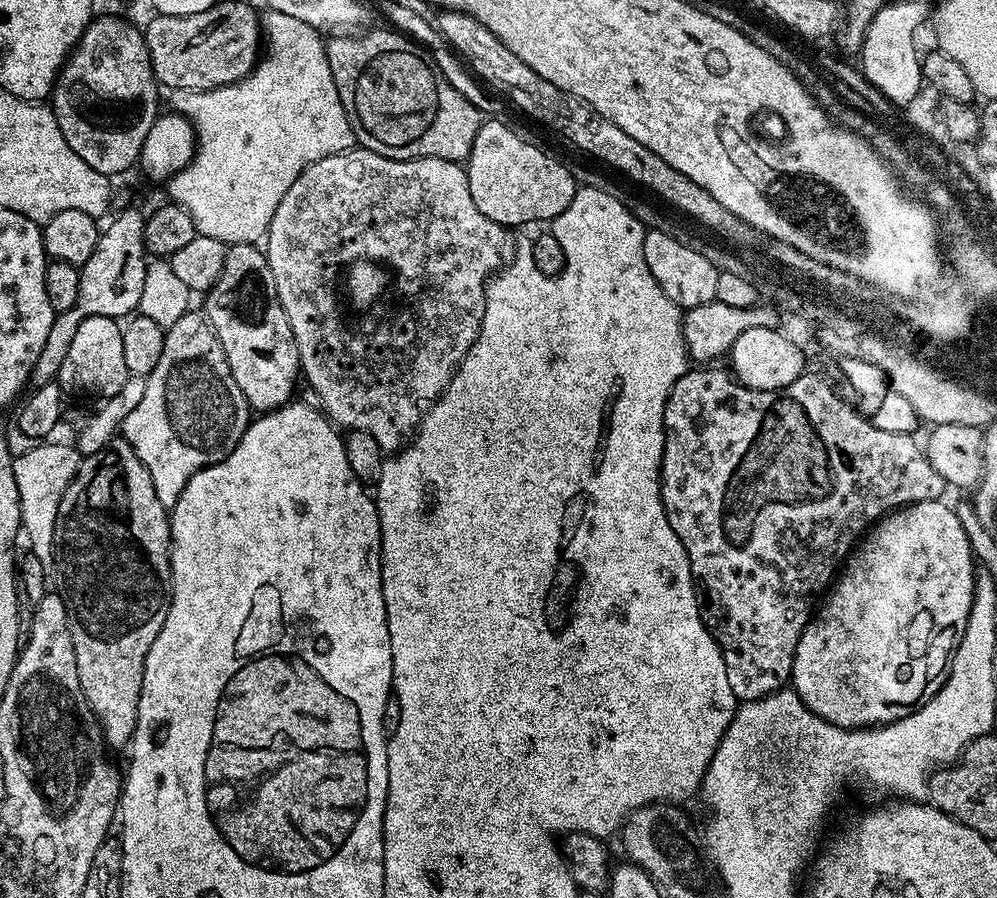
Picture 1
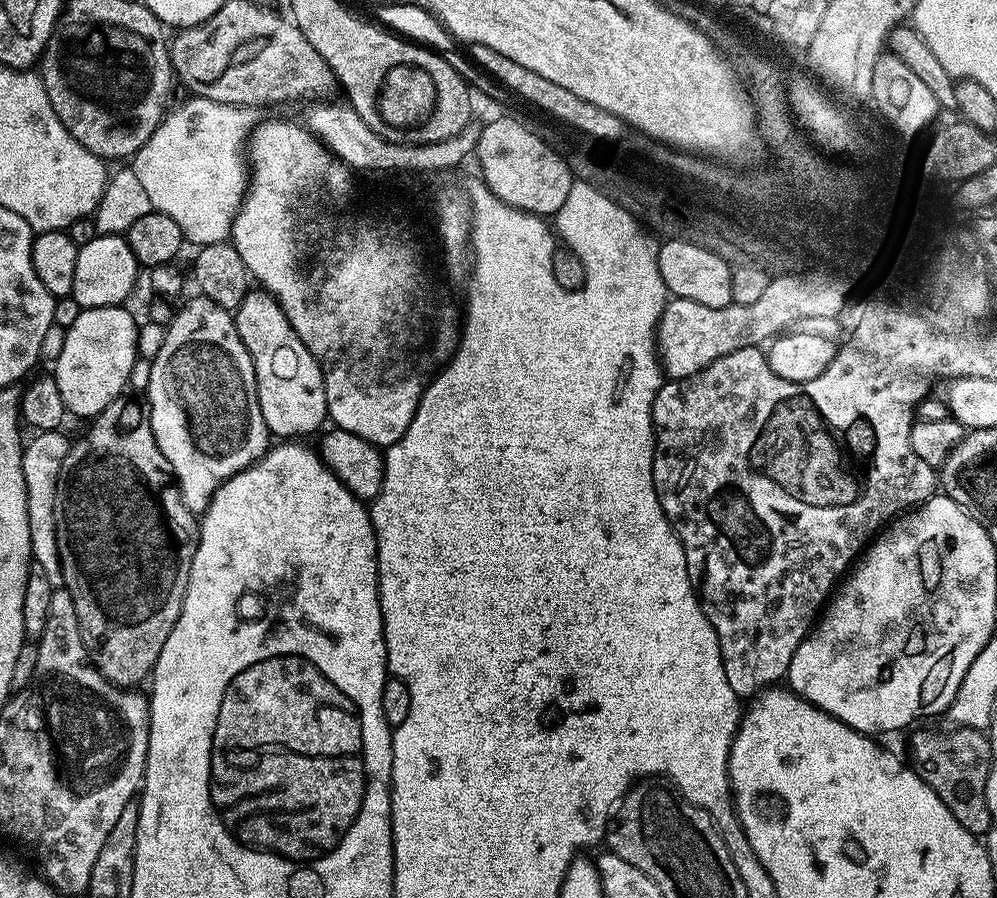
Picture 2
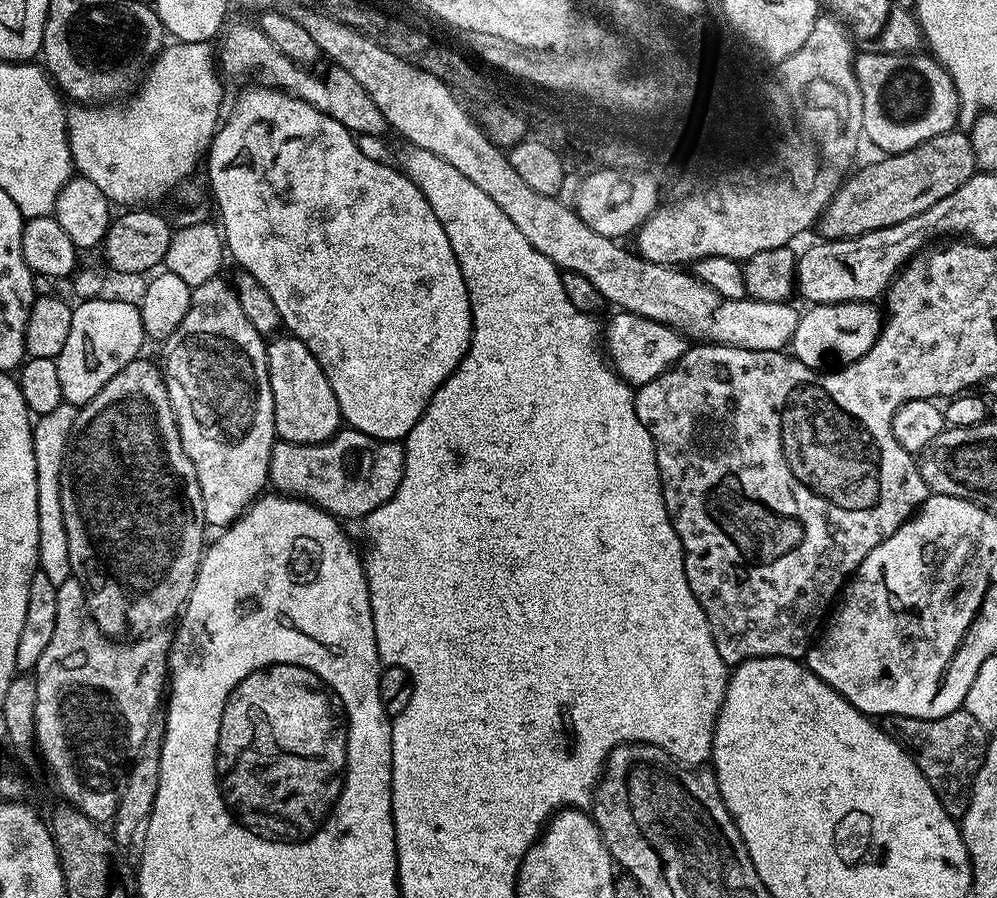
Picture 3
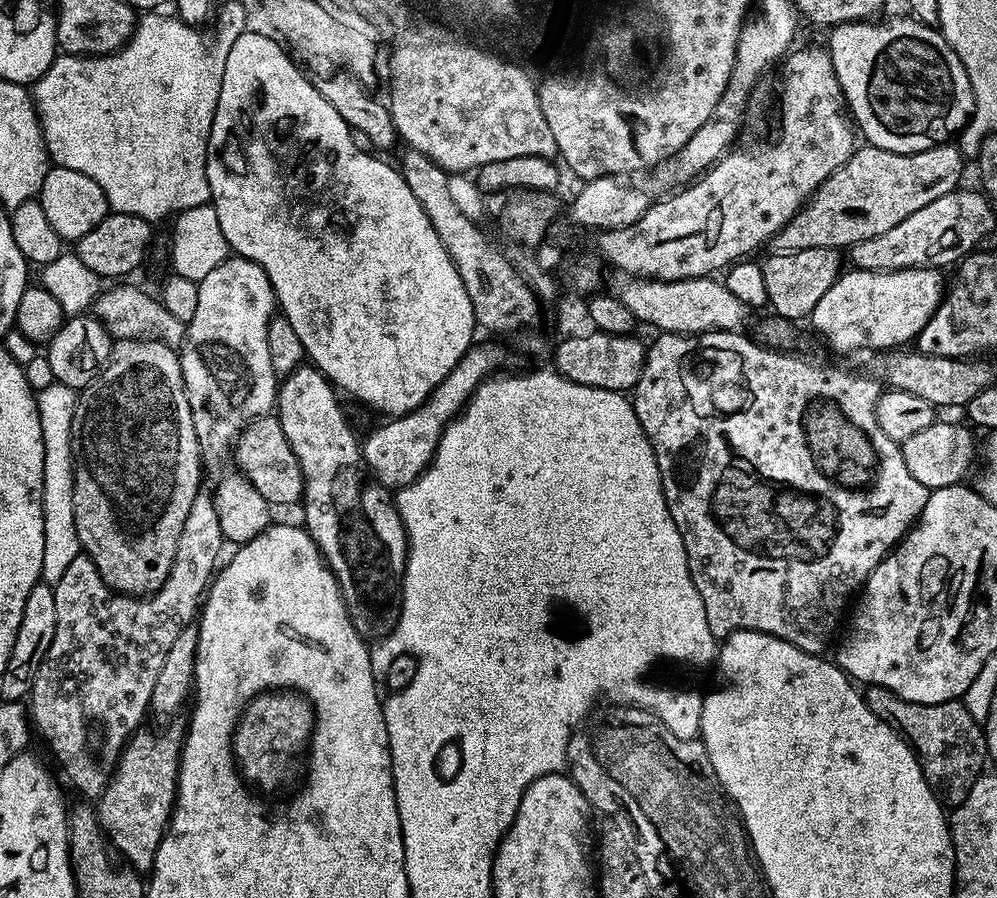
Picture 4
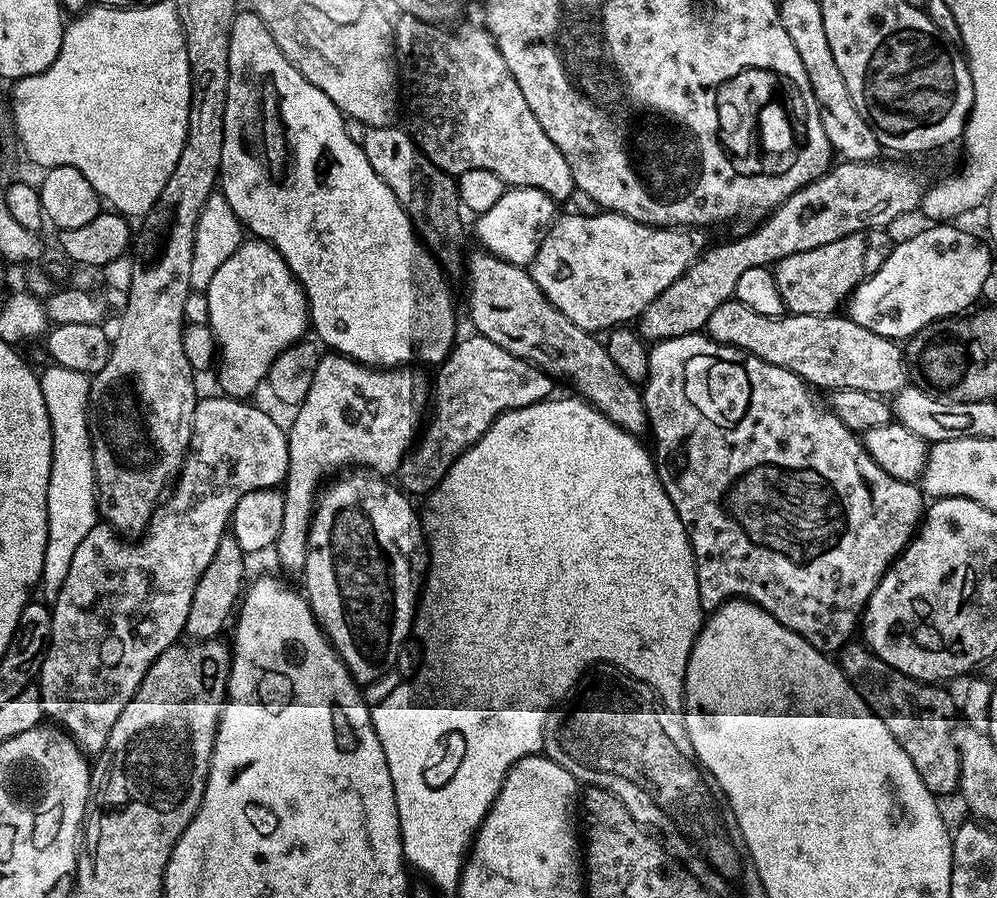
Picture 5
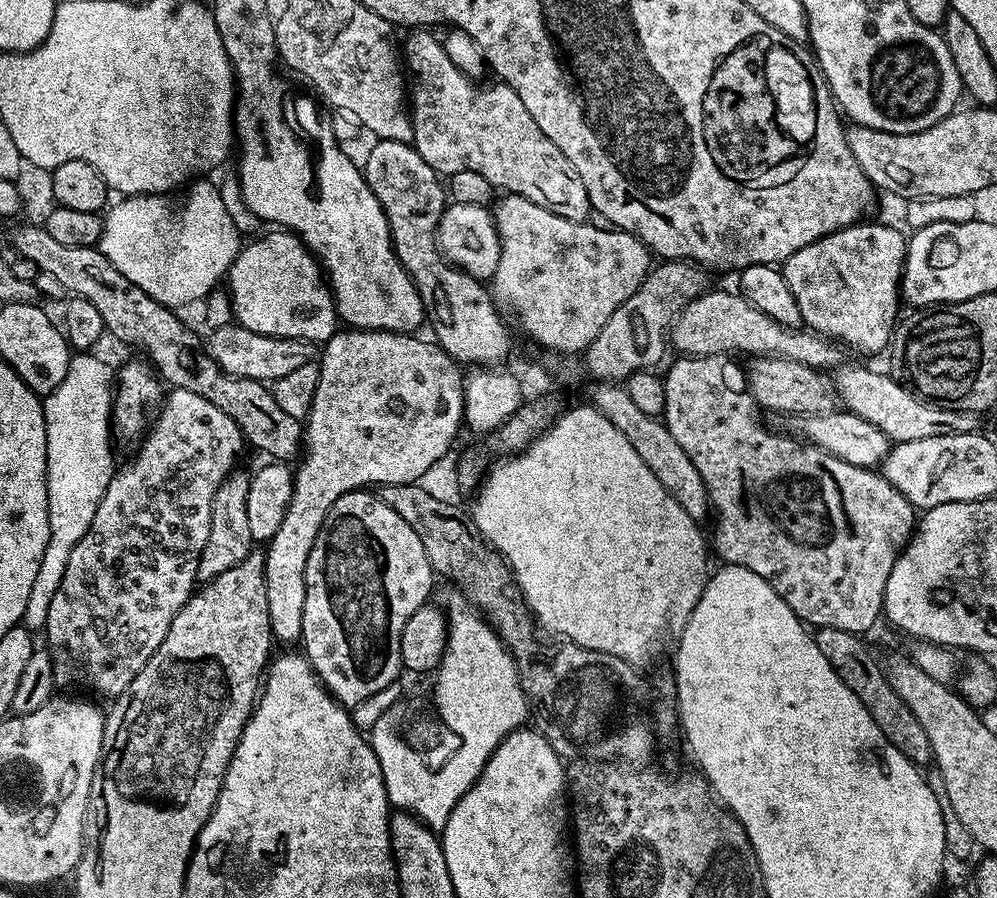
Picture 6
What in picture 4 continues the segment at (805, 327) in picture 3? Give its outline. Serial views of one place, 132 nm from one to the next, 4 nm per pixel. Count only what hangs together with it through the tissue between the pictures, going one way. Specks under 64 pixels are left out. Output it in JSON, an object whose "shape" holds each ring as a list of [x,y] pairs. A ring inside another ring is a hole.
{"shape":[[[907,268],[893,272],[861,272],[859,270],[845,271],[822,294],[818,306],[814,306],[810,323],[816,327],[816,332],[824,336],[824,340],[836,352],[856,352],[859,348],[884,348],[880,350],[896,350],[907,342],[915,341],[922,326],[930,322],[934,310],[944,298],[946,280],[936,268]]]}

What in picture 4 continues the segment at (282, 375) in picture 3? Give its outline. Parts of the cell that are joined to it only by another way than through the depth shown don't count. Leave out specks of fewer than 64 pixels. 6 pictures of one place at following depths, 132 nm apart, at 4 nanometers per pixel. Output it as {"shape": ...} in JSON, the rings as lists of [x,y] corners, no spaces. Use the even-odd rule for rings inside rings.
{"shape":[[[301,366],[279,381],[274,408],[278,413],[282,434],[286,434],[286,442],[290,442],[290,450],[298,458],[298,466],[304,475],[304,495],[302,497],[302,505],[304,504],[303,527],[311,534],[313,542],[316,543],[318,550],[324,556],[324,561],[328,564],[328,569],[334,574],[354,627],[365,638],[371,637],[370,635],[376,636],[375,638],[384,638],[391,632],[392,627],[396,625],[396,619],[400,613],[400,589],[404,587],[404,567],[408,561],[408,535],[404,529],[402,518],[396,509],[393,493],[385,488],[384,485],[376,483],[375,479],[370,478],[370,473],[364,463],[361,441],[358,436],[356,440],[355,434],[352,433],[352,428],[348,425],[348,420],[344,417],[343,410],[340,409],[339,398],[341,399],[337,389],[315,366]]]}

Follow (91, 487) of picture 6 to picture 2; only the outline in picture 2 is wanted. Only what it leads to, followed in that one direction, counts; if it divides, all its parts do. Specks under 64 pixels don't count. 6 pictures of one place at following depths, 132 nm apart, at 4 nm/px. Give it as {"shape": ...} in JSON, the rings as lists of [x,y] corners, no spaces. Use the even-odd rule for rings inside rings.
{"shape":[[[37,431],[32,441],[23,445],[22,478],[26,478],[26,510],[30,522],[30,546],[32,559],[42,566],[46,578],[50,578],[53,590],[61,587],[64,582],[60,555],[58,554],[58,538],[54,526],[54,502],[56,501],[56,487],[62,470],[62,462],[66,458],[70,447],[69,437],[63,436],[63,431]]]}

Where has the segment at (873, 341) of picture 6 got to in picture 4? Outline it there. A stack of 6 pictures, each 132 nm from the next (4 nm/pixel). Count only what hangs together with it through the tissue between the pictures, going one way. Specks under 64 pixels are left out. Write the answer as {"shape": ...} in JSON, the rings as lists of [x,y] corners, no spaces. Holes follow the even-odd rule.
{"shape":[[[834,248],[769,255],[769,260],[762,264],[762,279],[766,282],[768,295],[767,307],[775,315],[793,322],[799,322],[803,316],[804,319],[811,317],[822,294],[826,294],[826,290],[830,290],[830,286],[834,286],[834,282],[842,274],[840,256],[841,253]]]}

